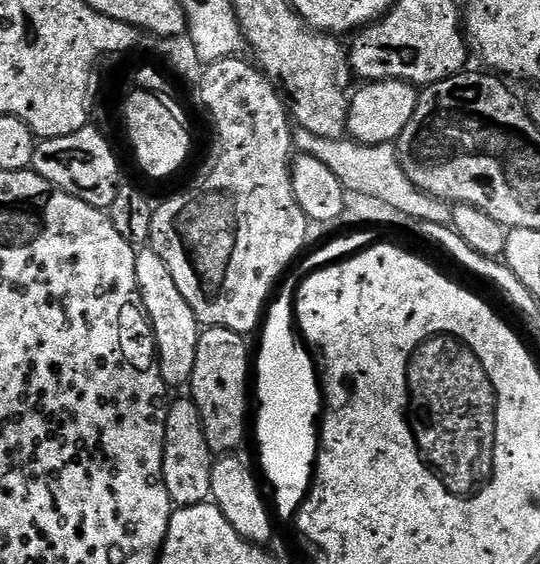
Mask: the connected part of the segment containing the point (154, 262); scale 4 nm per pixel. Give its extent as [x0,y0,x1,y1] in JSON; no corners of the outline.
[136,247,200,387]

